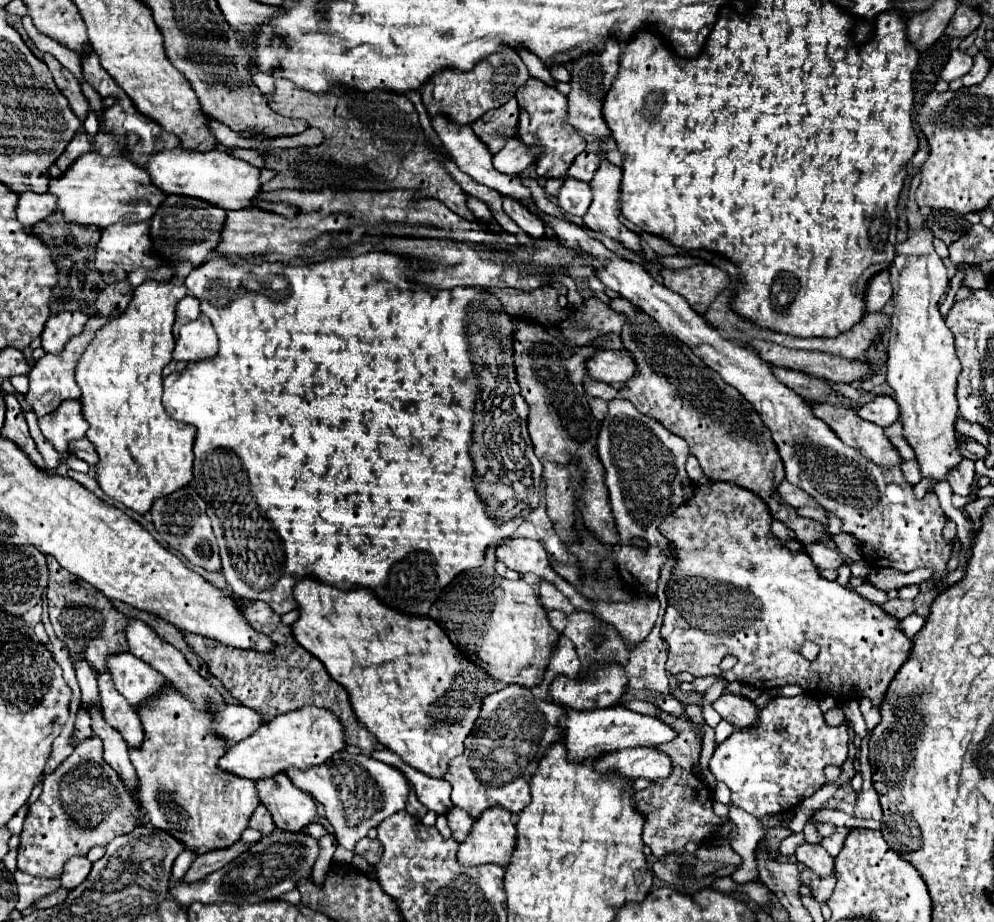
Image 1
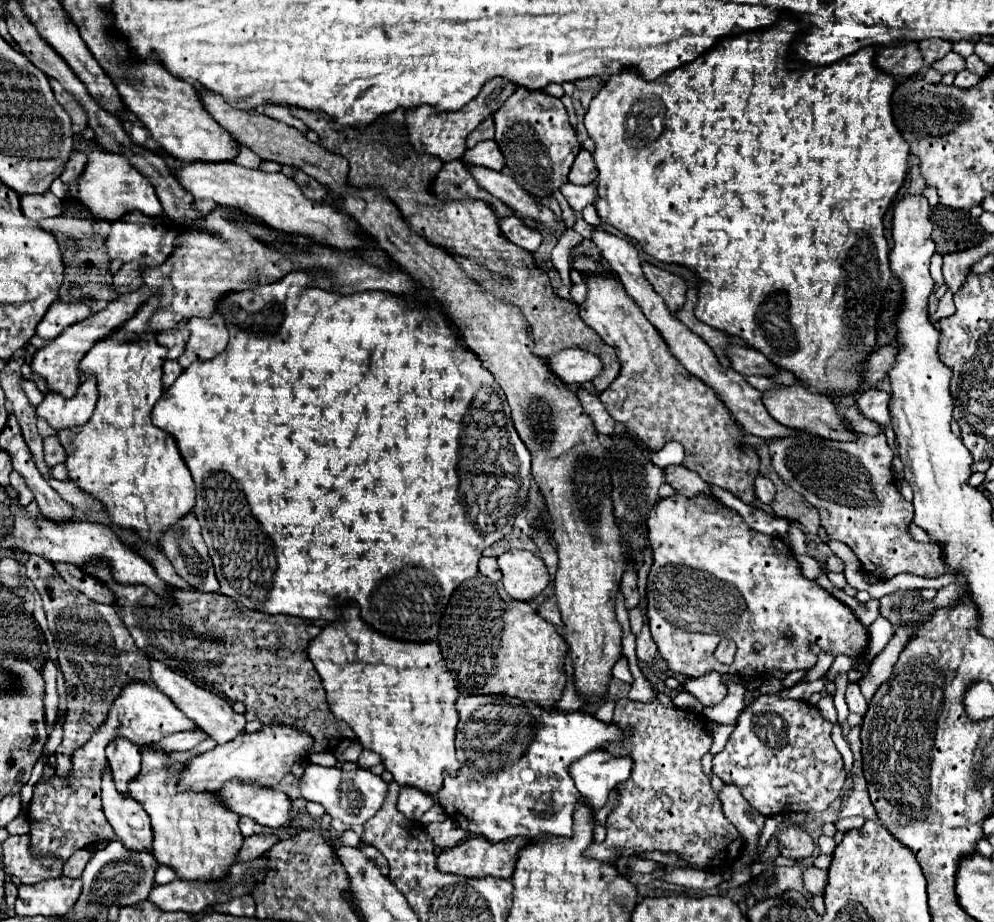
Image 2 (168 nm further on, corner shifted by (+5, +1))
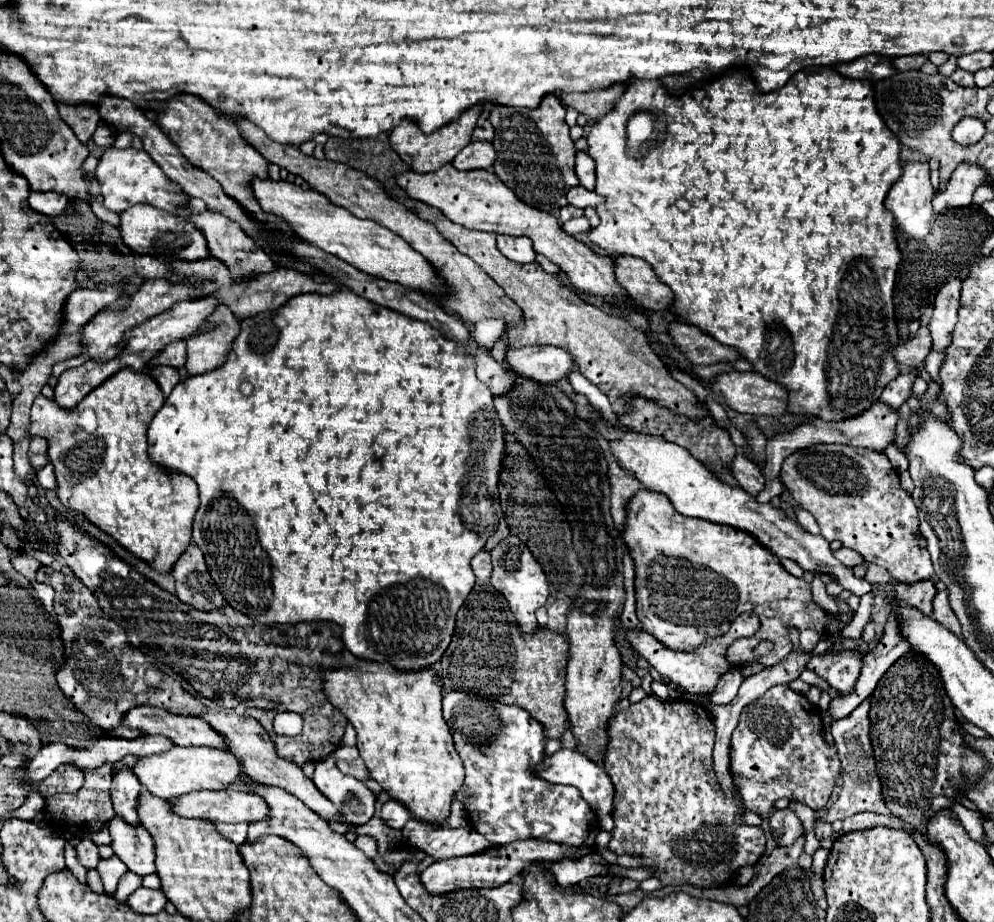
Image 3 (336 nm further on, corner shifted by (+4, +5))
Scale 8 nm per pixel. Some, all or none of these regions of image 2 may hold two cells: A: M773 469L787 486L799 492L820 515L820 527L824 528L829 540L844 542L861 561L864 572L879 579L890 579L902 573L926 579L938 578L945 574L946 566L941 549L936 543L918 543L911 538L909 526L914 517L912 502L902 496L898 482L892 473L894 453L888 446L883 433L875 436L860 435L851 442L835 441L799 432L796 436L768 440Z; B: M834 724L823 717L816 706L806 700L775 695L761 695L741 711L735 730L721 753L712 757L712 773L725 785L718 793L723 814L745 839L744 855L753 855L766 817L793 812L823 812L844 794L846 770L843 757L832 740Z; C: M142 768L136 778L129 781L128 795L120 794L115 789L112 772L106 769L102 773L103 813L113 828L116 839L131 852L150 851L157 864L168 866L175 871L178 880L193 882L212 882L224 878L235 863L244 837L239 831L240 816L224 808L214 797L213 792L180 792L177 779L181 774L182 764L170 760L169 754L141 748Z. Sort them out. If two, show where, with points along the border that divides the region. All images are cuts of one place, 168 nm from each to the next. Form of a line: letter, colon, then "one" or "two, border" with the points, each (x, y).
A: one
B: two, border (725, 784), (732, 783), (736, 785), (742, 797), (762, 815), (766, 816)
C: two, border (128, 795), (148, 815), (152, 832), (150, 851)

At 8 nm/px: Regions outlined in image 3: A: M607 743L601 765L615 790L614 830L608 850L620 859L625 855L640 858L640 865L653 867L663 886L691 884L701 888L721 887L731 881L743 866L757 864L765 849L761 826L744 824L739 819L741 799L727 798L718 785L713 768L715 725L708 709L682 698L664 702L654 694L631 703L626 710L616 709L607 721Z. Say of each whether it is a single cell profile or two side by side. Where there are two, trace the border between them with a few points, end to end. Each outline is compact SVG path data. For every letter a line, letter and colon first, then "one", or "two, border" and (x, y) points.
A: one

